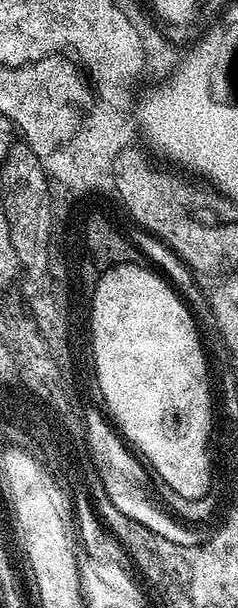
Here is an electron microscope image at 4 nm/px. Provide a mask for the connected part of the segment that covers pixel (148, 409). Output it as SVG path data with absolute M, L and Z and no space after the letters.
M140 263L112 265L94 289L90 324L97 369L94 383L100 387L103 406L116 431L143 456L152 471L156 470L157 477L165 483L164 487L175 494L184 491L185 497L196 497L211 483L204 446L204 435L208 435L208 387L204 387L204 362L209 356L200 344L189 304L163 274L155 275L144 266Z

